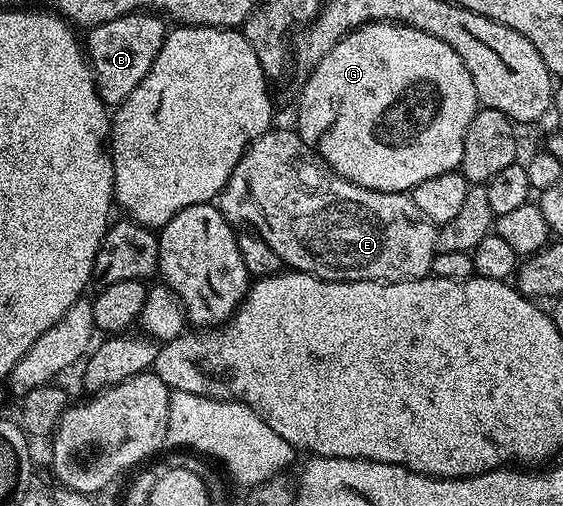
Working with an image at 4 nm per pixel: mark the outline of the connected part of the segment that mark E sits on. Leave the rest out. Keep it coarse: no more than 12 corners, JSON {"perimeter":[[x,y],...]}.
{"perimeter":[[298,131],[247,145],[217,207],[288,269],[421,280],[436,225]]}

